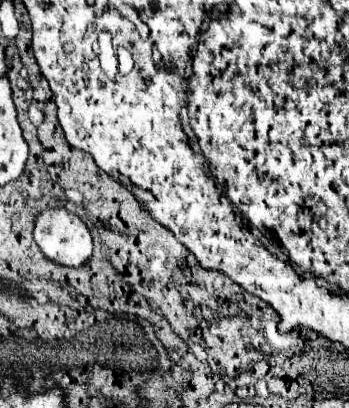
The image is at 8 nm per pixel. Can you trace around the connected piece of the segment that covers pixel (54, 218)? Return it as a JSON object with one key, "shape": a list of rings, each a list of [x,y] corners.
{"shape":[[[48,207],[48,209],[40,211],[34,219],[32,235],[34,235],[38,249],[44,253],[44,257],[58,263],[58,265],[78,269],[90,261],[92,251],[94,251],[92,233],[90,233],[88,225],[76,213],[70,213],[64,207]]]}

